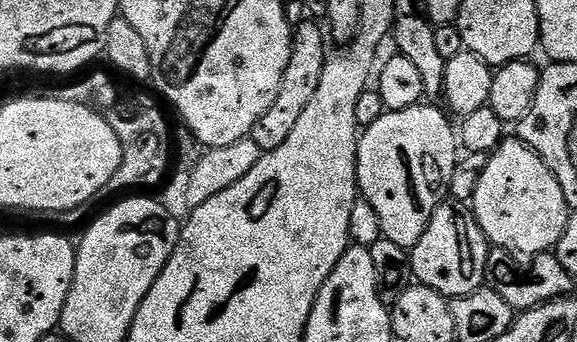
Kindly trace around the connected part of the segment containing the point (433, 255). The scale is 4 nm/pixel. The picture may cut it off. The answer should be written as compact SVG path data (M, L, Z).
M444 202L432 214L420 242L409 249L410 271L417 283L436 290L447 298L471 296L483 287L486 278L488 241L469 207Z

